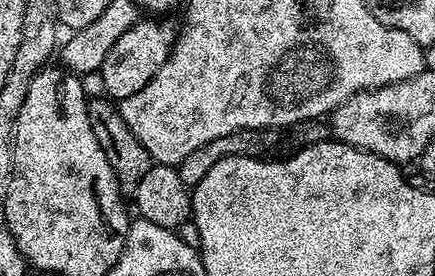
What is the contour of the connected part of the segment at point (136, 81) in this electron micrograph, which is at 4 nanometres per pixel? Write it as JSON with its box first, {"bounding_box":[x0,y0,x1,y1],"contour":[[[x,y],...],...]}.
{"bounding_box":[97,19,177,102],"contour":[[[140,19],[135,25],[129,27],[127,31],[105,55],[104,63],[100,66],[97,77],[103,80],[102,92],[108,98],[116,102],[129,99],[129,95],[137,95],[141,87],[145,87],[161,71],[161,67],[171,55],[171,50],[175,48],[177,40],[177,29],[171,25],[158,25],[158,20]]]}

